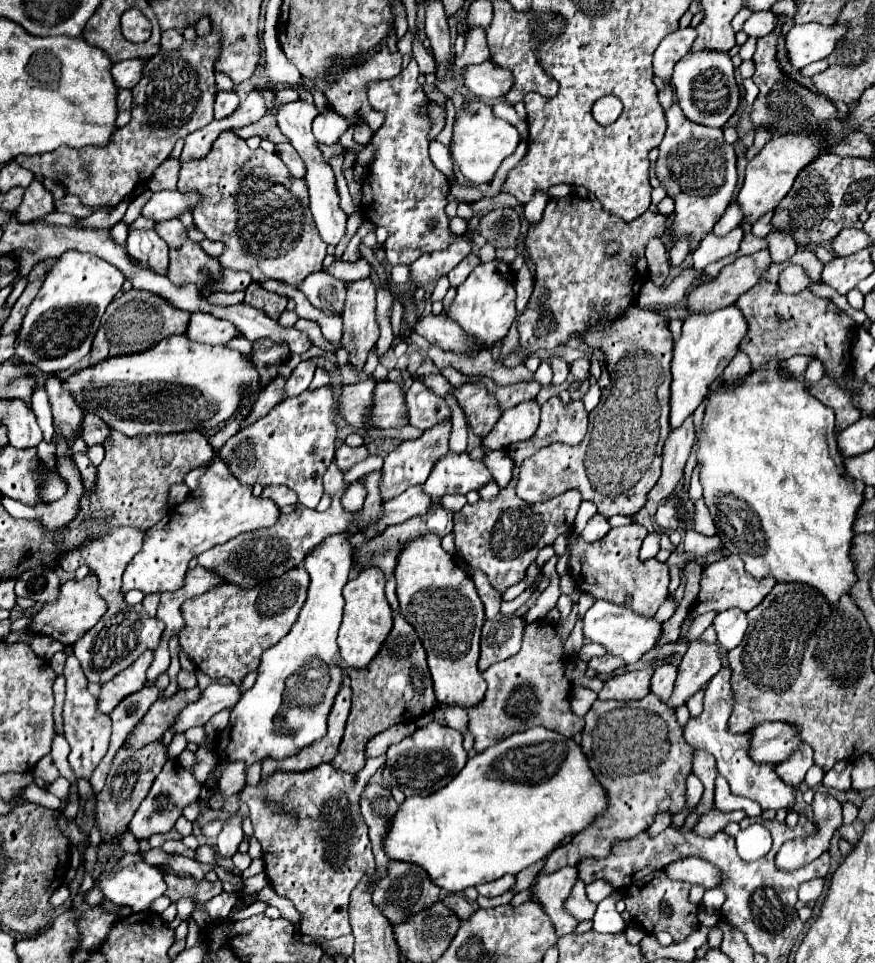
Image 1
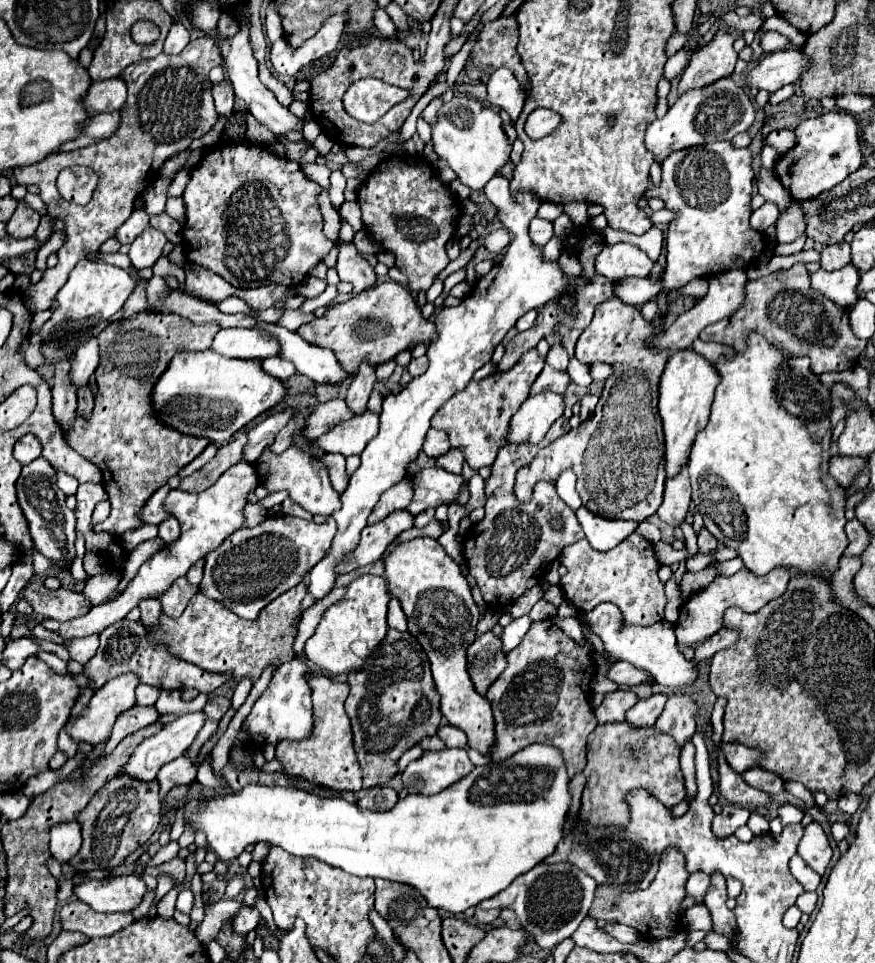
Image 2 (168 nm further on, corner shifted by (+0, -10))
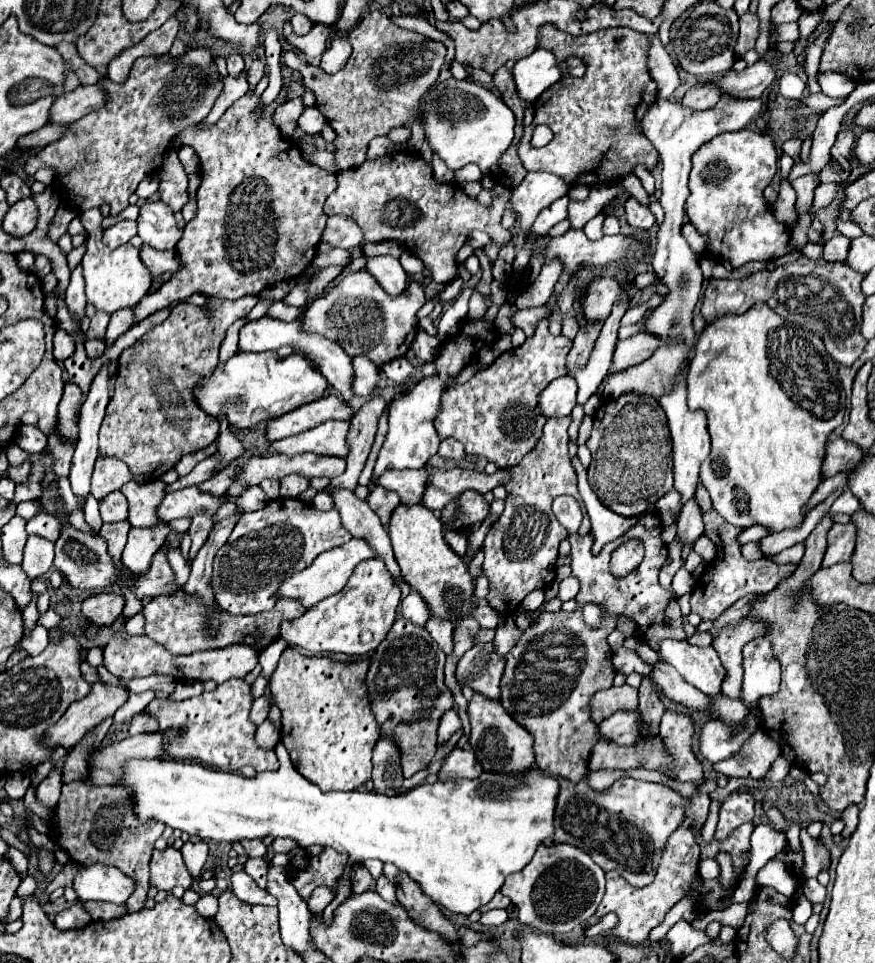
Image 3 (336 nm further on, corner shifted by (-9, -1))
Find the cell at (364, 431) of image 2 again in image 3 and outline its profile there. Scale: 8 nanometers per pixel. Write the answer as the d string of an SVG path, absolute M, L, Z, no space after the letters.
M327 421L305 433L279 439L271 443L267 451L271 455L285 455L287 459L293 459L295 455L303 455L303 453L345 457L347 455L347 441L345 441L347 431L349 431L349 421Z

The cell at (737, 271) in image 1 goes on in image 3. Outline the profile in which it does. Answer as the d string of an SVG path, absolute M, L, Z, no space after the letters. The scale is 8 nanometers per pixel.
M643 331L635 333L633 337L629 337L625 341L619 341L615 355L613 355L613 361L611 361L611 367L609 367L609 377L627 369L627 367L631 367L631 365L641 363L659 345L663 345L661 339L655 339L653 335L647 335Z

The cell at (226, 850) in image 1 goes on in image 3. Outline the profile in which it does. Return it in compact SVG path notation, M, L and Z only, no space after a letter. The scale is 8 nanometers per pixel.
M277 743L275 753L279 757L279 769L273 773L259 773L255 779L169 757L127 759L117 787L127 789L127 795L133 799L135 817L141 823L161 821L173 829L201 837L203 841L233 843L241 839L265 839L271 835L295 839L303 849L309 845L333 847L339 853L347 853L351 861L381 859L383 863L393 863L395 867L403 869L435 903L443 905L451 913L461 915L469 915L479 905L489 903L503 885L505 877L521 871L531 861L539 843L553 835L557 781L545 777L537 767L523 775L484 772L477 779L462 779L459 783L425 783L403 795L389 797L363 791L323 793L295 771L281 743Z

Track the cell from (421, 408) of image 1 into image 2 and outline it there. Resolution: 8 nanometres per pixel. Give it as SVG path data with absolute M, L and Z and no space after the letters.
M430 428L428 434L426 434L426 438L424 438L424 452L430 458L436 458L436 456L442 456L444 452L448 452L448 448L450 448L448 434L442 432L442 430Z

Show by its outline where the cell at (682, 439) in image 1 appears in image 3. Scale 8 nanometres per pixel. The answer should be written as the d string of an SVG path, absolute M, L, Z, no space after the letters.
M689 499L683 509L681 509L681 515L679 515L679 521L677 521L677 537L681 541L681 545L691 545L703 535L703 517L701 517L701 509L699 505L695 503L695 499Z

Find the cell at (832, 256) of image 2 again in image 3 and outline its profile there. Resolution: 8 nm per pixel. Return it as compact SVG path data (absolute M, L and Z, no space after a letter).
M835 235L829 241L825 241L825 249L823 249L823 257L825 261L845 261L847 251L849 251L849 239L843 235Z

